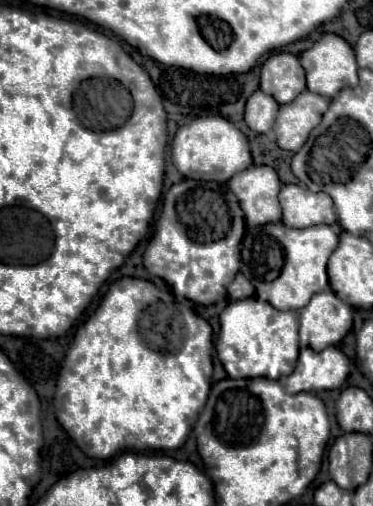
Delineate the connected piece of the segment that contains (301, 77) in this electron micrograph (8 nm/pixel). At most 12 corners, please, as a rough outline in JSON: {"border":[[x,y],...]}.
{"border":[[273,53],[261,67],[261,91],[281,105],[305,91],[299,57]]}

